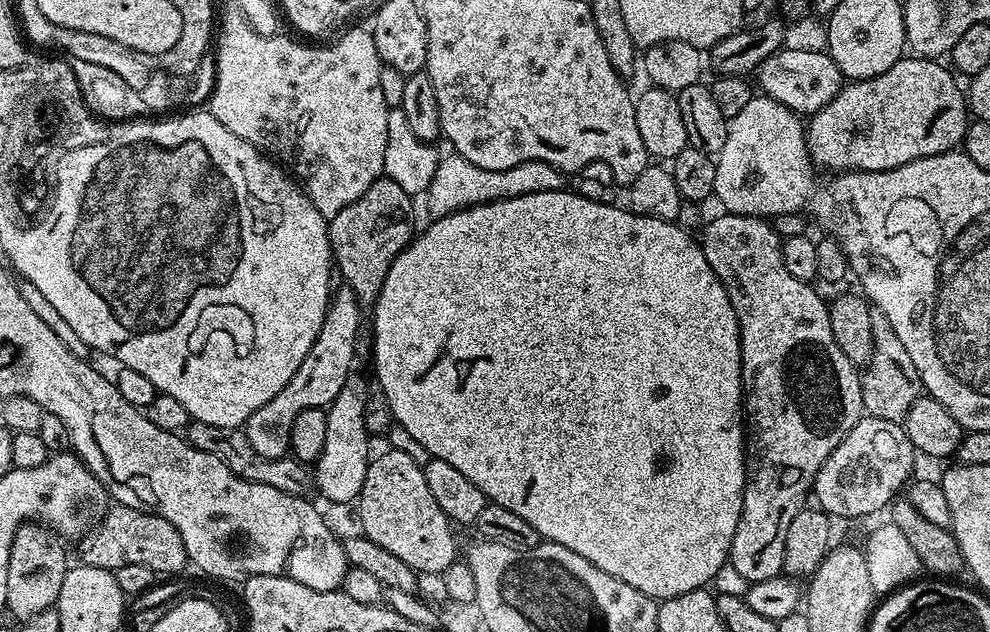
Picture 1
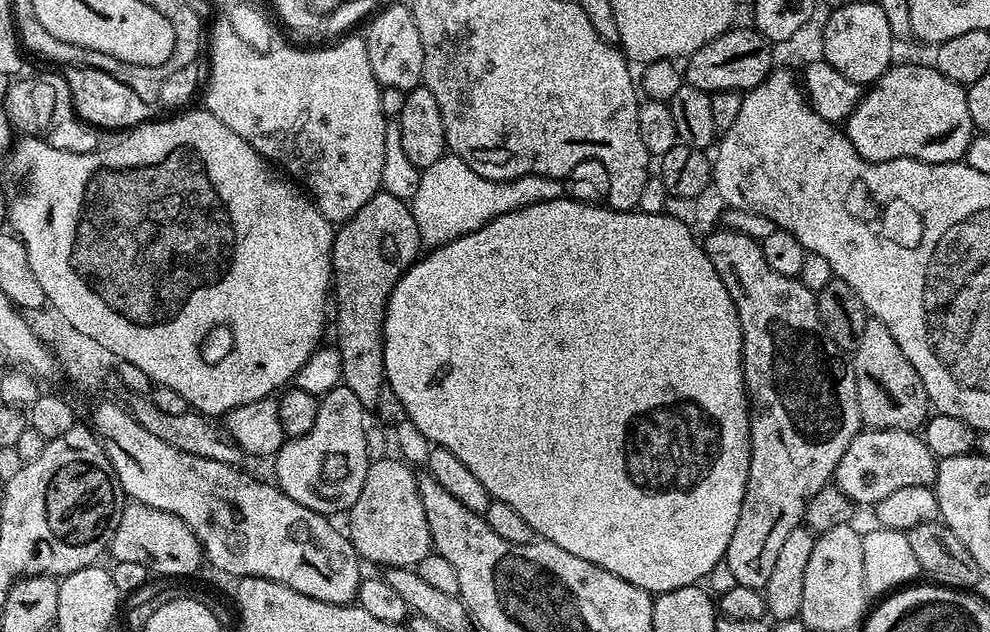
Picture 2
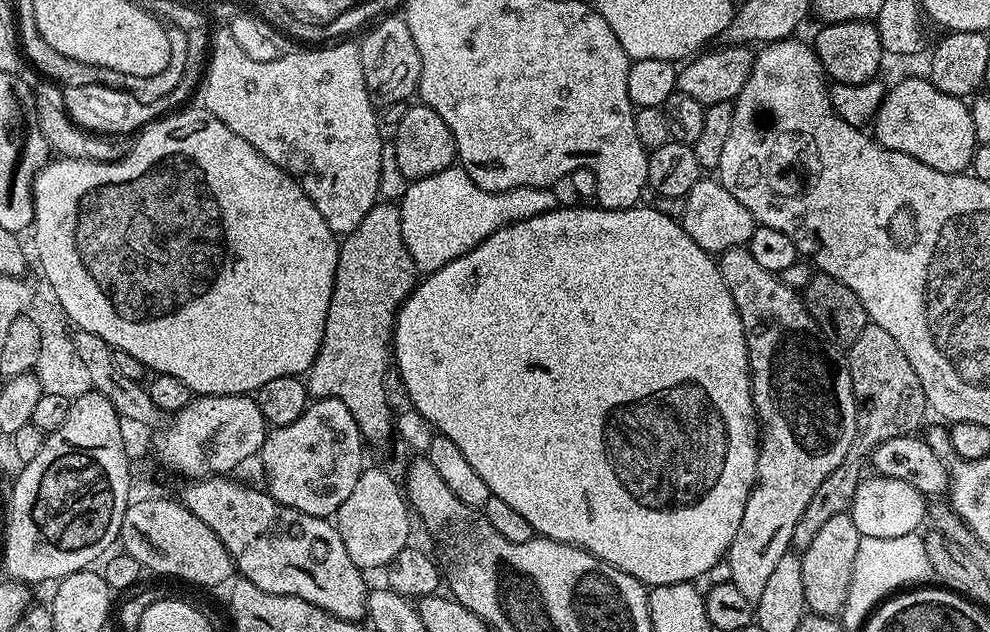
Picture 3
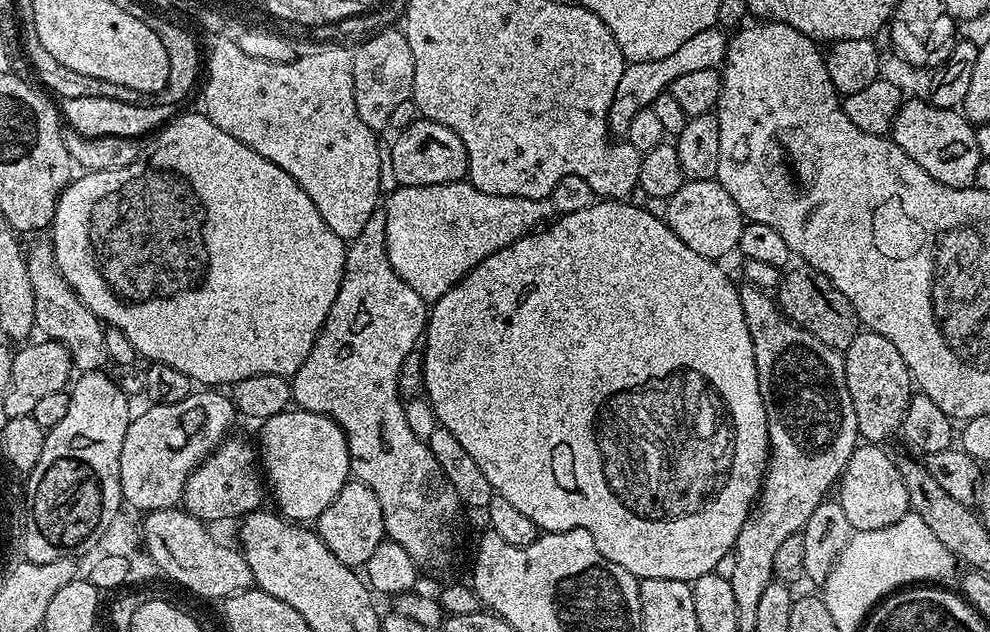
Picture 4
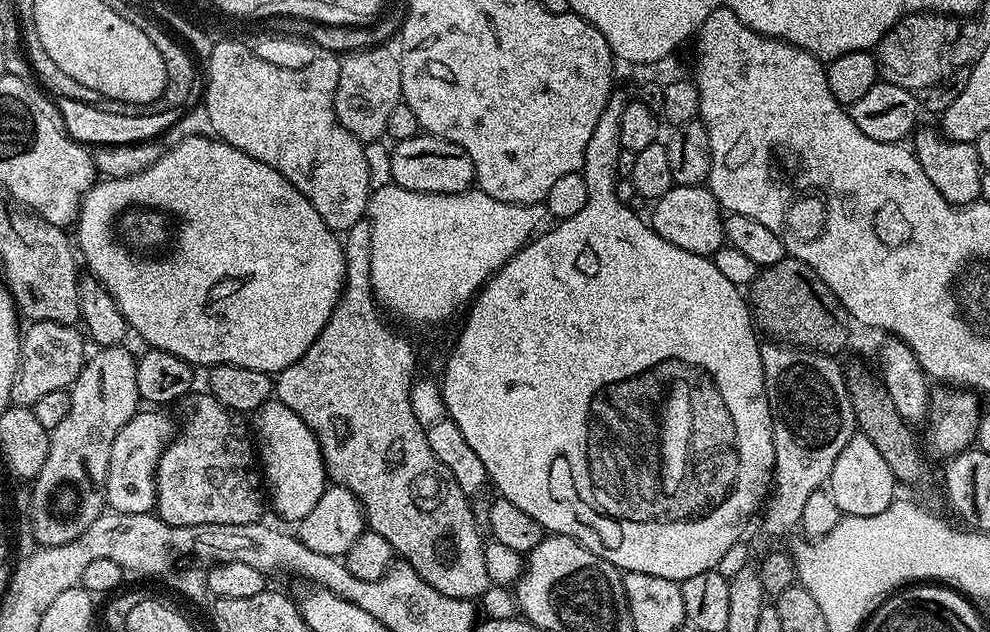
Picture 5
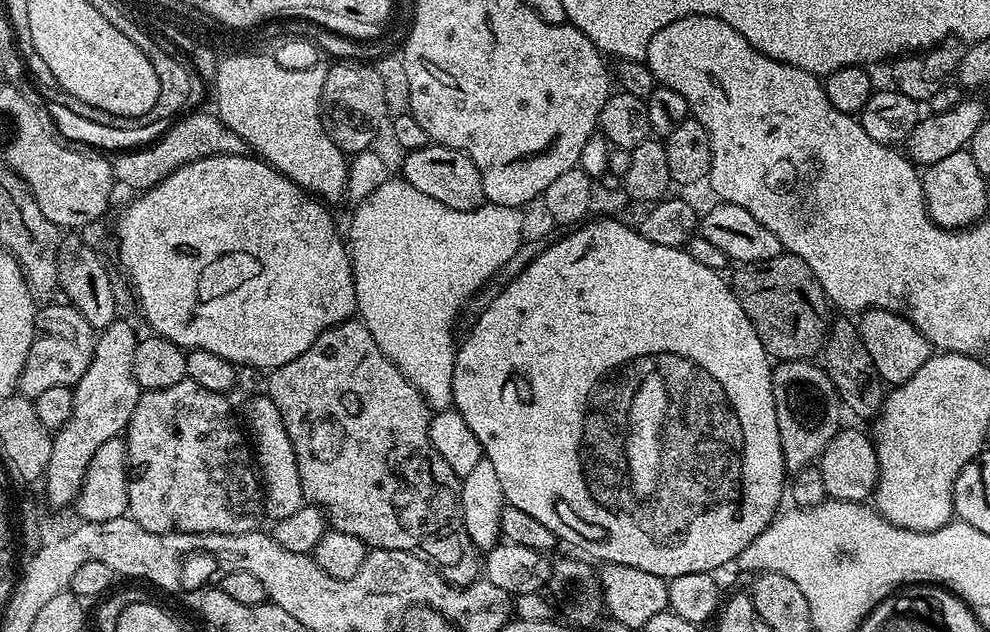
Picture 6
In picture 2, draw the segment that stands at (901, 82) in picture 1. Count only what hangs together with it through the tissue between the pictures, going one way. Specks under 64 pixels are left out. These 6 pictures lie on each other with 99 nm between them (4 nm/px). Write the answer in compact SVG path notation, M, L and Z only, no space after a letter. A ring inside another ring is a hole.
M893 63L880 75L879 80L865 91L858 106L843 125L844 135L850 138L854 150L870 163L890 162L894 158L914 158L927 164L954 164L968 155L974 135L967 87L942 74L931 63Z

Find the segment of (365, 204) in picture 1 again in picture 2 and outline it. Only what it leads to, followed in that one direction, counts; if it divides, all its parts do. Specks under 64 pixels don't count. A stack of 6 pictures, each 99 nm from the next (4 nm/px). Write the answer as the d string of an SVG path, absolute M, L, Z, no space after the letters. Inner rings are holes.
M378 191L374 194L374 198L370 198L370 202L366 202L366 206L362 206L362 210L358 210L358 214L354 214L354 218L350 218L344 224L339 225L335 229L332 237L332 274L334 277L334 308L336 304L336 340L335 347L340 349L340 357L342 358L342 384L349 387L361 399L365 409L372 410L376 406L376 396L379 390L386 382L384 379L384 315L388 309L388 296L394 290L396 283L400 281L402 273L412 264L415 264L421 255L422 245L420 235L418 234L418 222L414 222L414 214L412 213L409 201L399 200L386 191Z

